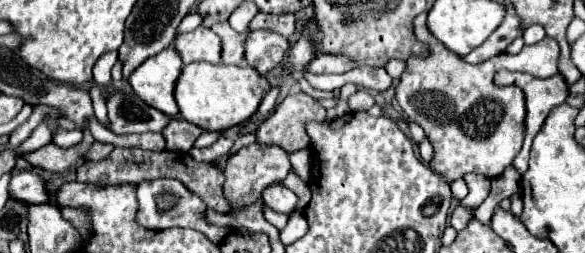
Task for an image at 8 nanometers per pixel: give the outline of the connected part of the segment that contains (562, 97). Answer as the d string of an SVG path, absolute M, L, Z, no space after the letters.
M500 70L496 74L496 84L498 86L504 86L504 84L520 86L526 94L526 108L528 108L526 138L524 138L522 148L512 163L520 175L523 175L528 169L534 136L540 132L550 110L554 106L560 106L566 102L568 84L566 84L562 74L550 76L550 78L534 78L534 76L524 74L524 72L518 74L518 72L508 72L508 70Z

